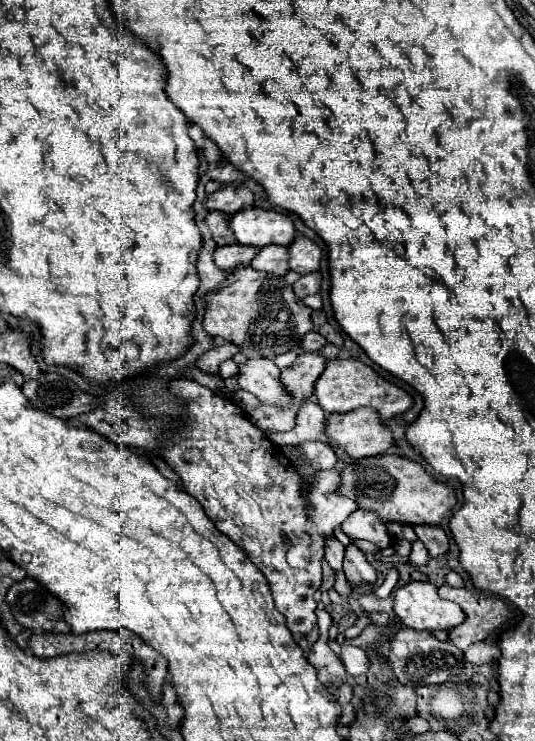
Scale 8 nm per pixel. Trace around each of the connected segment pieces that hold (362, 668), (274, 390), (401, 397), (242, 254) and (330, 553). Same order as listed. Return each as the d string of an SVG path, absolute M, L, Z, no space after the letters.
M352 645L342 646L341 662L343 662L347 674L351 674L351 676L359 676L359 674L367 672L367 666L369 666L369 658L365 651Z
M249 358L239 364L237 382L243 390L267 404L287 406L291 402L289 394L285 394L285 388L279 384L279 368L271 358Z
M349 358L349 360L329 360L327 362L325 372L315 382L315 398L317 398L317 404L325 412L349 412L349 410L355 410L355 408L371 406L373 410L379 412L381 420L389 420L397 414L403 414L413 404L411 396L405 390L383 380L369 366L365 366L363 362L353 360L353 358Z
M231 244L231 246L217 248L215 254L213 254L213 258L215 258L217 268L229 272L229 270L235 270L235 268L239 268L239 266L247 266L257 252L259 252L259 250L255 250L253 246Z
M329 538L327 540L327 548L325 548L325 560L327 564L335 570L335 572L341 572L343 568L343 558L345 558L345 546L335 540L335 538Z

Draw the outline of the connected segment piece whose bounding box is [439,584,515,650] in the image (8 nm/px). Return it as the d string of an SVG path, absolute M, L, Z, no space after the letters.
M443 584L439 588L439 596L443 600L457 600L465 612L465 622L447 630L449 640L459 648L467 650L469 644L485 640L491 632L495 632L505 620L513 618L513 608L499 596L473 592L467 588L451 588Z

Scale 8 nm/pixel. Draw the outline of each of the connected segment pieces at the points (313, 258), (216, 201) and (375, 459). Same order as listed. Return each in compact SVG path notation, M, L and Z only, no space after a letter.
M297 236L291 246L289 246L289 268L297 274L309 274L319 270L319 260L321 260L321 248L305 238Z
M243 184L225 186L215 194L207 196L205 200L207 210L217 210L217 212L223 212L225 216L233 216L235 212L249 208L251 204L253 204L253 194Z
M381 454L345 462L341 470L339 494L353 498L361 510L373 512L381 522L399 524L439 524L441 518L455 506L453 488L437 482L423 470L421 464L401 456Z

